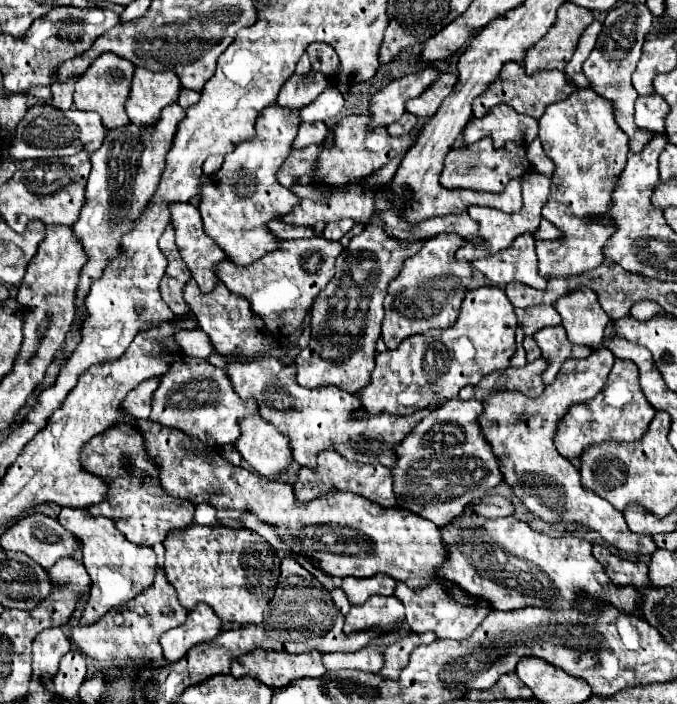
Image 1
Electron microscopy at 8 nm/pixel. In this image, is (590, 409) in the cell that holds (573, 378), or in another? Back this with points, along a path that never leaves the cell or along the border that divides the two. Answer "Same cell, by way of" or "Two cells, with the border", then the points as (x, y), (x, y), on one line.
Two cells, with the border (571, 461), (563, 458), (555, 448), (554, 435), (557, 431), (557, 424), (573, 404), (591, 400), (591, 398), (594, 398), (603, 390), (616, 359)

